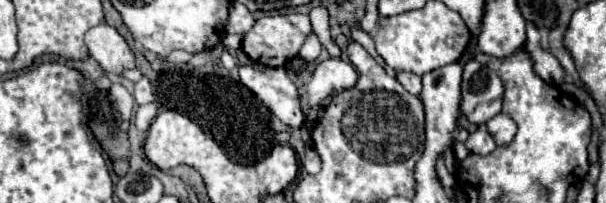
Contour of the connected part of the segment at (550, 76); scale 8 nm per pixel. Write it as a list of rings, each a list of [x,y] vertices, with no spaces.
[[[526,22],[526,32],[528,32],[526,50],[534,60],[536,74],[540,74],[540,78],[544,78],[548,84],[560,86],[564,82],[564,70],[550,52],[540,48],[540,30],[532,22]]]

